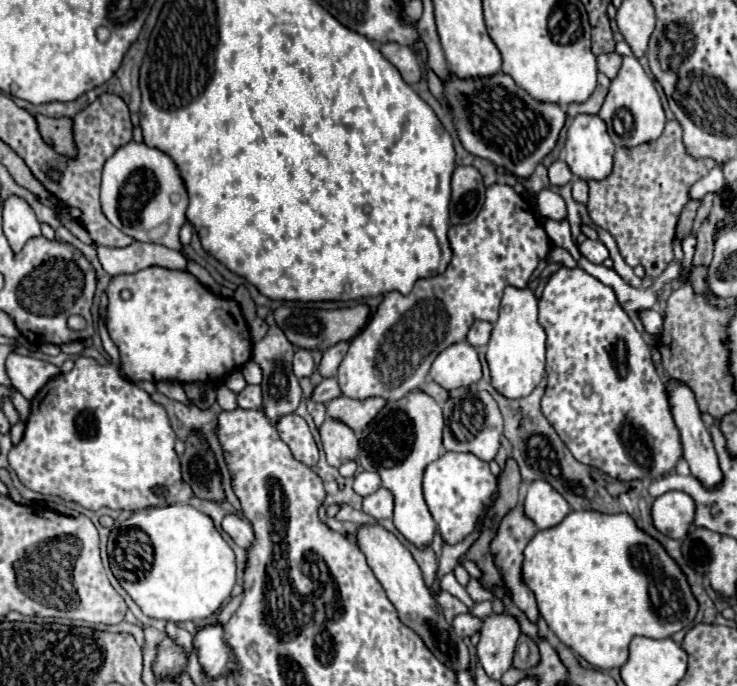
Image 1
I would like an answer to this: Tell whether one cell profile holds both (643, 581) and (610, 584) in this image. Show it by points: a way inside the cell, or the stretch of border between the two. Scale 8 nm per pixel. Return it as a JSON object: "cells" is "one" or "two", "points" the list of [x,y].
{"cells":"one","points":[[627,581]]}

